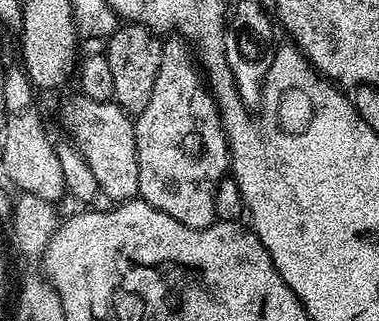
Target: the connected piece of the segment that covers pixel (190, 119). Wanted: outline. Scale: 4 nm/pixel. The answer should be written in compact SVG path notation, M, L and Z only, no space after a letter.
M169 38L162 43L151 102L135 118L139 196L155 206L155 210L183 222L183 226L206 228L214 224L217 214L213 188L205 181L205 160L228 161L231 153L220 119L216 115L205 116L205 111L211 108L211 96L203 87L198 69L197 72L193 69L188 47L181 38Z

